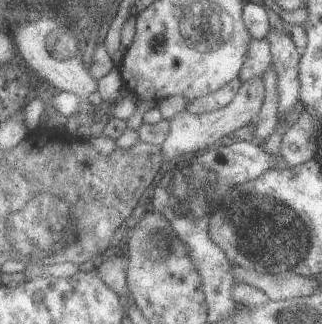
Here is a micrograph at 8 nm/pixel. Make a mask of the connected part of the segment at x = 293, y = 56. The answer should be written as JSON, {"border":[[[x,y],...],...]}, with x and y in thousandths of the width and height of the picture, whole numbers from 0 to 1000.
{"border":[[[848,83],[835,111],[848,148],[848,201],[863,235],[866,330],[863,367],[873,370],[873,392],[860,401],[879,407],[882,426],[894,414],[898,355],[941,309],[941,253],[935,250],[935,191],[944,151],[919,139],[907,102],[888,90]]]}

